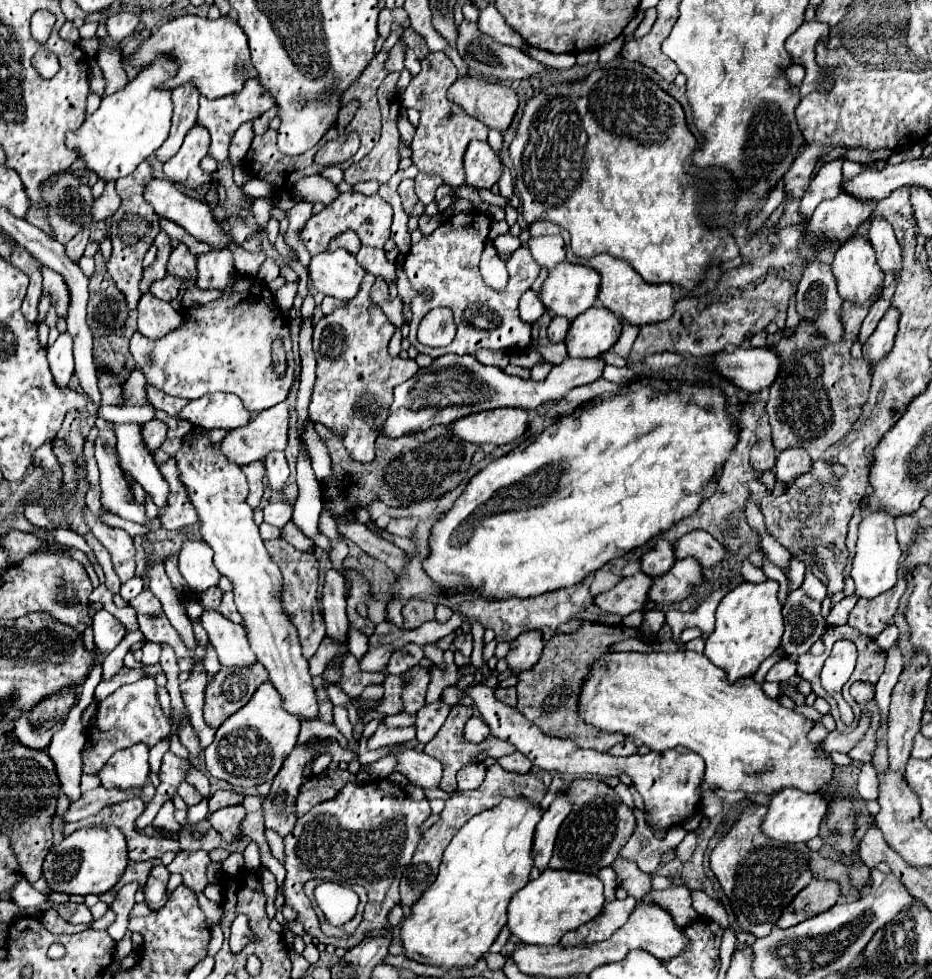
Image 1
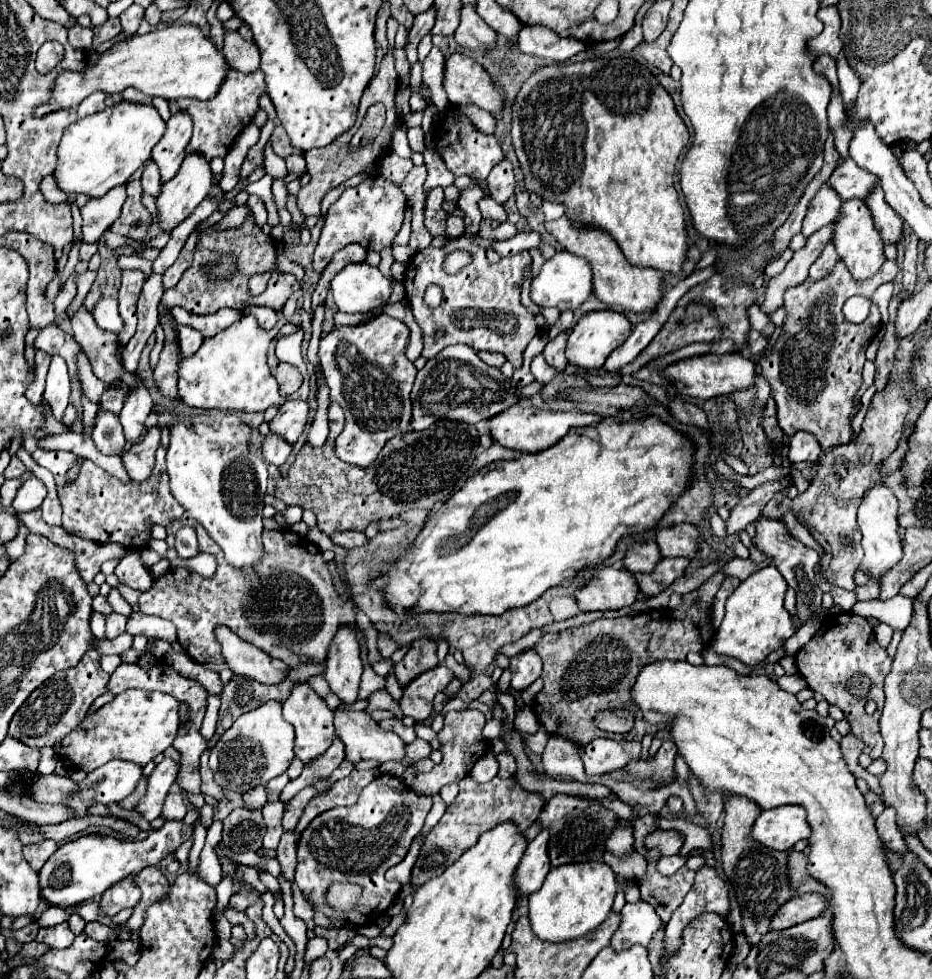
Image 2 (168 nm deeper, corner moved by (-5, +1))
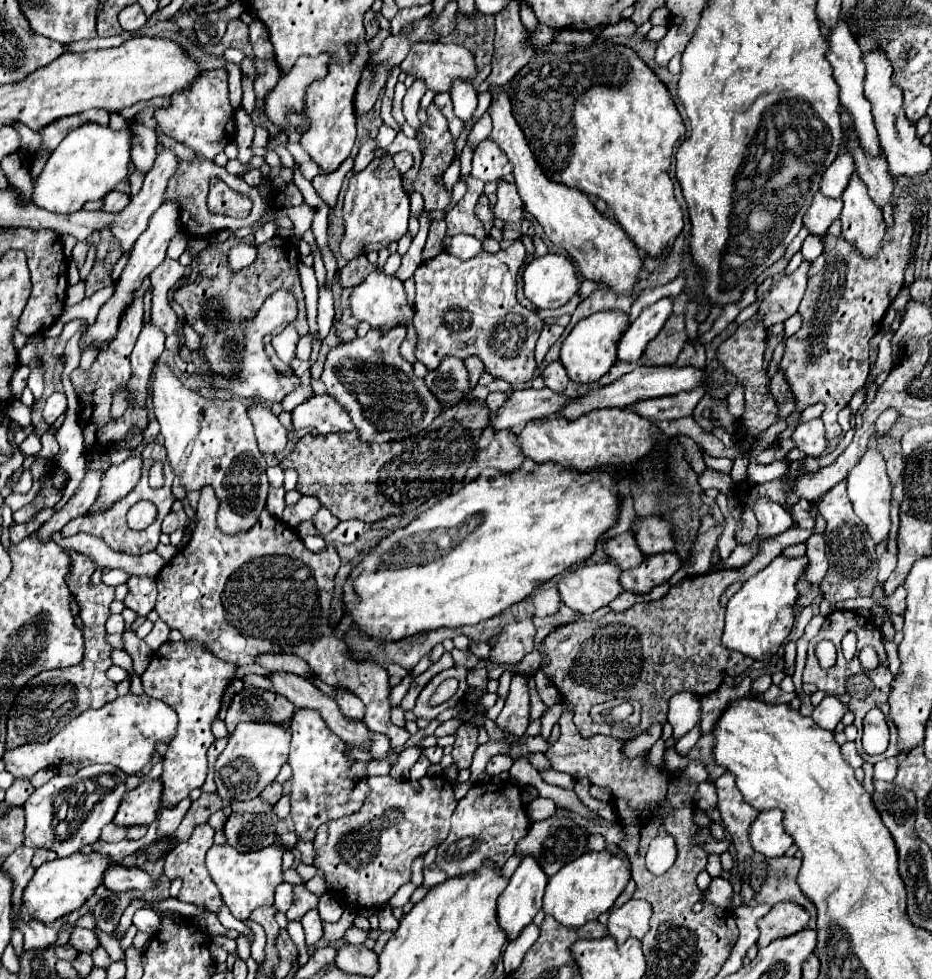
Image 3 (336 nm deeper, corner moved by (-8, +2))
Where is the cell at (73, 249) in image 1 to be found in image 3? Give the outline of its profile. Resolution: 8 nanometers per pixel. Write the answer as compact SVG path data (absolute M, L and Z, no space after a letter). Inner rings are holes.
M112 190L110 194L106 194L102 198L102 212L120 212L128 202L130 202L130 196L124 194L124 192L118 192L118 190Z

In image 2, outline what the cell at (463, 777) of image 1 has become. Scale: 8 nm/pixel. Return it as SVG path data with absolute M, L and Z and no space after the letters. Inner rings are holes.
M487 753L483 755L483 759L479 759L475 763L475 767L471 769L471 777L479 783L485 783L489 779L493 779L499 771L499 763L497 763L497 757L493 753Z

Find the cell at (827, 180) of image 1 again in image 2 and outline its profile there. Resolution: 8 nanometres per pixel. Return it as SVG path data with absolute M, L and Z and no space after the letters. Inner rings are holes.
M821 187L821 191L813 197L805 221L803 221L803 235L813 235L815 231L819 231L821 227L825 227L827 223L833 223L835 217L839 215L841 209L841 199L837 197L837 193L831 187Z

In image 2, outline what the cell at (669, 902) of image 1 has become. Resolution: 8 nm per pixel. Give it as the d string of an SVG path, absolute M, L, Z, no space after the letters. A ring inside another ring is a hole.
M605 851L603 861L613 867L617 877L633 877L633 879L643 877L645 879L647 861L645 861L645 857L641 853L633 853L633 855L627 855L627 857L617 857L617 855Z

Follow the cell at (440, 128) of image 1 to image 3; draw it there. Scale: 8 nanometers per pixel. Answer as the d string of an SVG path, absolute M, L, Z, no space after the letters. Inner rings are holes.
M490 138L476 146L472 162L472 178L480 178L482 182L492 182L512 172L510 160L506 158L506 154L502 154L502 150L498 150L496 142Z

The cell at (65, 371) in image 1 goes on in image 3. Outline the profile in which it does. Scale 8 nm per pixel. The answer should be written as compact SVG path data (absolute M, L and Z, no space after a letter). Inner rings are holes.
M54 392L48 400L46 400L46 408L44 408L44 420L48 424L52 424L60 414L64 414L66 410L66 394L64 392Z

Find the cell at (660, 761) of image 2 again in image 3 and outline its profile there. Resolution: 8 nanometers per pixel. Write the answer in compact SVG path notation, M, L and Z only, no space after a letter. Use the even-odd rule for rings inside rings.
M676 694L670 700L668 710L668 722L674 726L674 740L680 740L684 734L688 734L696 722L700 720L700 702L694 698L694 694Z

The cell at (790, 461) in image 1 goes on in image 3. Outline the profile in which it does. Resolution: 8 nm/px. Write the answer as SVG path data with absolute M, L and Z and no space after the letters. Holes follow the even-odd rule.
M810 420L804 424L798 424L792 440L796 442L796 448L804 452L806 456L820 456L826 448L826 438L824 438L824 426L822 420Z

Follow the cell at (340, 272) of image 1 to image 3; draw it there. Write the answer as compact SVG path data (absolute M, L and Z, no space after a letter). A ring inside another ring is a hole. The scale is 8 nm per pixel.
M374 270L366 276L366 280L362 280L360 284L350 288L350 310L352 316L356 320L366 320L372 328L380 328L380 330L388 330L392 326L404 326L406 322L412 320L414 310L412 306L406 304L406 296L404 296L404 288L402 288L402 280L384 274L382 270Z

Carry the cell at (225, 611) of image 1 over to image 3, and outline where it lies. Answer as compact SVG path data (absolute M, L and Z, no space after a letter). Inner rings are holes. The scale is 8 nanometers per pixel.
M204 486L198 500L196 528L192 530L190 542L178 550L178 554L156 576L158 602L154 610L158 612L160 620L164 620L172 630L178 630L186 640L200 642L214 656L236 666L254 664L262 654L286 652L300 656L322 682L334 688L342 684L350 692L358 694L366 706L366 726L370 726L370 730L390 734L392 748L402 748L410 738L410 732L390 722L390 686L386 668L372 660L358 660L350 646L346 646L346 636L338 634L338 626L332 624L334 576L340 568L340 556L336 548L328 544L328 548L322 552L310 552L296 530L284 526L284 520L270 516L266 510L260 514L254 530L242 534L242 538L230 538L218 530L216 510L218 498L214 498L214 490L210 486Z

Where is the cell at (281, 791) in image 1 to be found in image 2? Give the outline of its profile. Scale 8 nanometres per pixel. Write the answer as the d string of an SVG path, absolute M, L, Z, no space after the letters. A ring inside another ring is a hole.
M285 831L281 843L277 847L277 861L281 863L281 875L293 883L295 863L297 863L297 835L293 831Z

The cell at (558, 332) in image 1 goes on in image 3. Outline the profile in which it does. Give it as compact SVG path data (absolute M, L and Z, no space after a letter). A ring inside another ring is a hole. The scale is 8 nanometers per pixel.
M558 360L556 362L548 362L546 368L542 370L542 376L544 376L544 386L548 386L550 390L564 392L568 388L570 378L568 378L562 362L558 362Z

